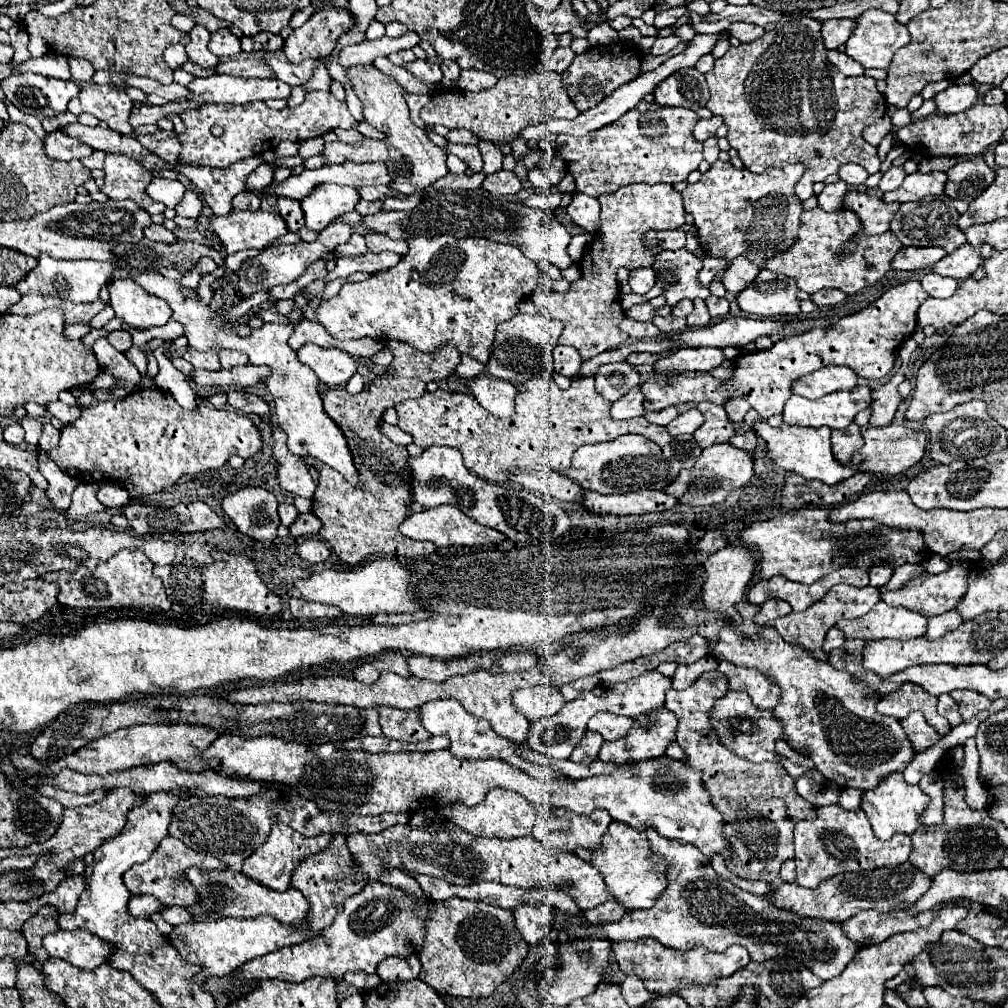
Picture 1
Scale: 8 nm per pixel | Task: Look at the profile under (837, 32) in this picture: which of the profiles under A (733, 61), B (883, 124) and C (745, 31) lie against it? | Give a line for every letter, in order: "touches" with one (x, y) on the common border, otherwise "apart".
A: touches (822, 37)
B: apart
C: apart

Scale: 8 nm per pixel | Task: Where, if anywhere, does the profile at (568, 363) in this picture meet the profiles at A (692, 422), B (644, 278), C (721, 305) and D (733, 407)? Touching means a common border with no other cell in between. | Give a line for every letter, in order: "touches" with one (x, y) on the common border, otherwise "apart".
A: apart
B: apart
C: apart
D: apart

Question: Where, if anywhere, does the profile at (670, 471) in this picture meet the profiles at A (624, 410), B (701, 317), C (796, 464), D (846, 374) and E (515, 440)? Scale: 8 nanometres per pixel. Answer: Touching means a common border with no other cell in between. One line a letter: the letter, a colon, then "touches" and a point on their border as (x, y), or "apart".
A: apart
B: apart
C: apart
D: apart
E: touches (611, 440)

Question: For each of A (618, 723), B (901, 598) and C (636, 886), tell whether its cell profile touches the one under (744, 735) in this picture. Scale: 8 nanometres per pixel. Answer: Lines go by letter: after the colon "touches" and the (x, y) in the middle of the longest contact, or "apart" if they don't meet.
A: apart
B: apart
C: apart

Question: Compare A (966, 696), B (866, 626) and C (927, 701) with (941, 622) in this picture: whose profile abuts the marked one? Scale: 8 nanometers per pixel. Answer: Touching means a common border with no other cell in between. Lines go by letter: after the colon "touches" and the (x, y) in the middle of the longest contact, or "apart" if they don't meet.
A: apart
B: touches (925, 627)
C: apart

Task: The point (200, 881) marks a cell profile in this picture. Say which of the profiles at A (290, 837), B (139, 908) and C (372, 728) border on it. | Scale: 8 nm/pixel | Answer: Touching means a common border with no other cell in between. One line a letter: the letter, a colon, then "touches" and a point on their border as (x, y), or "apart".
A: touches (263, 884)
B: apart
C: apart

